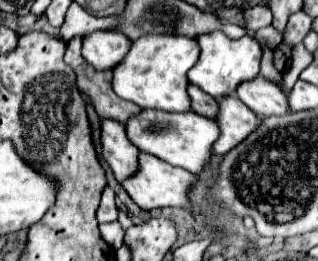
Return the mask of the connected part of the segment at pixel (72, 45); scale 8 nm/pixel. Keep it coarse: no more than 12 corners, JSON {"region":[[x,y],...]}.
{"region":[[81,37],[67,43],[65,63],[101,119],[127,123],[141,107],[117,97],[111,71],[95,71]]}

